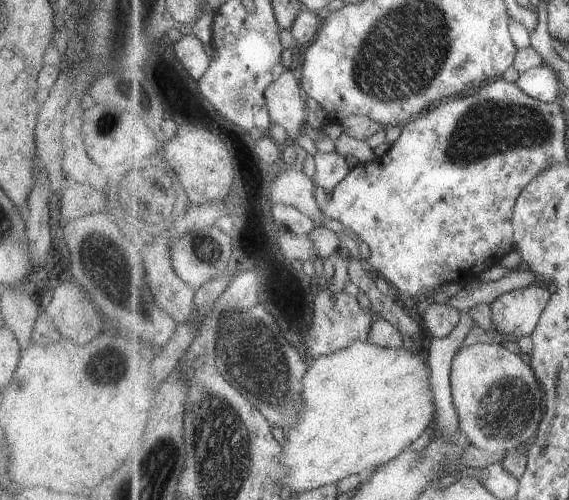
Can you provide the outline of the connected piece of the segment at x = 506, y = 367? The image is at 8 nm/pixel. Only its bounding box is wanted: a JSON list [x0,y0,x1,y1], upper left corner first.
[451,343,545,458]

